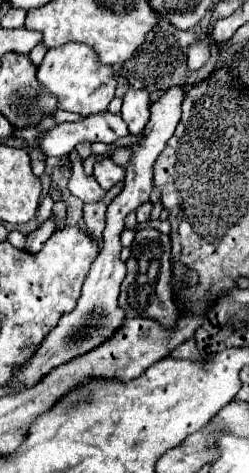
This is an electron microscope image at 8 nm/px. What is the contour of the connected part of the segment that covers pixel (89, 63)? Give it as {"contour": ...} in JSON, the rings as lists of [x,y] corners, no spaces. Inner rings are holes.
{"contour":[[[64,44],[58,48],[50,48],[38,66],[38,82],[46,92],[58,96],[60,108],[68,112],[76,112],[80,116],[90,116],[104,112],[110,100],[114,98],[116,78],[112,66],[106,66],[98,60],[98,54],[86,44]]]}

